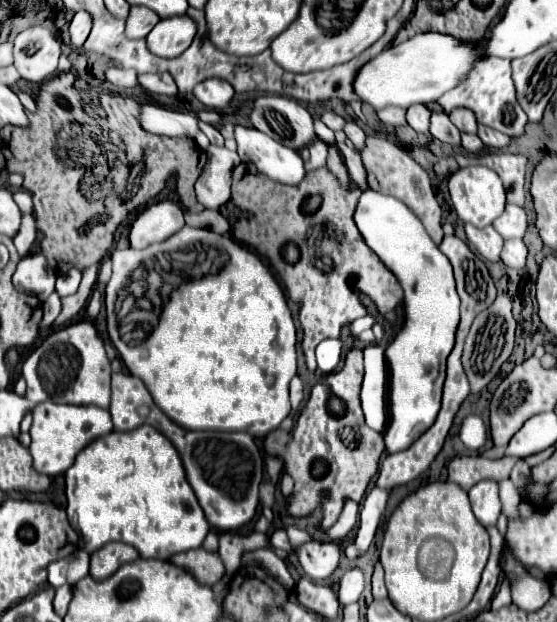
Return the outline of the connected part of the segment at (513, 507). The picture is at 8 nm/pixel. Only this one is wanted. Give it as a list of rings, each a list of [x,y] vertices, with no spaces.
[[[511,480],[499,482],[499,496],[501,496],[501,502],[503,502],[503,514],[507,516],[507,520],[517,520],[521,496],[519,496],[515,484]]]

